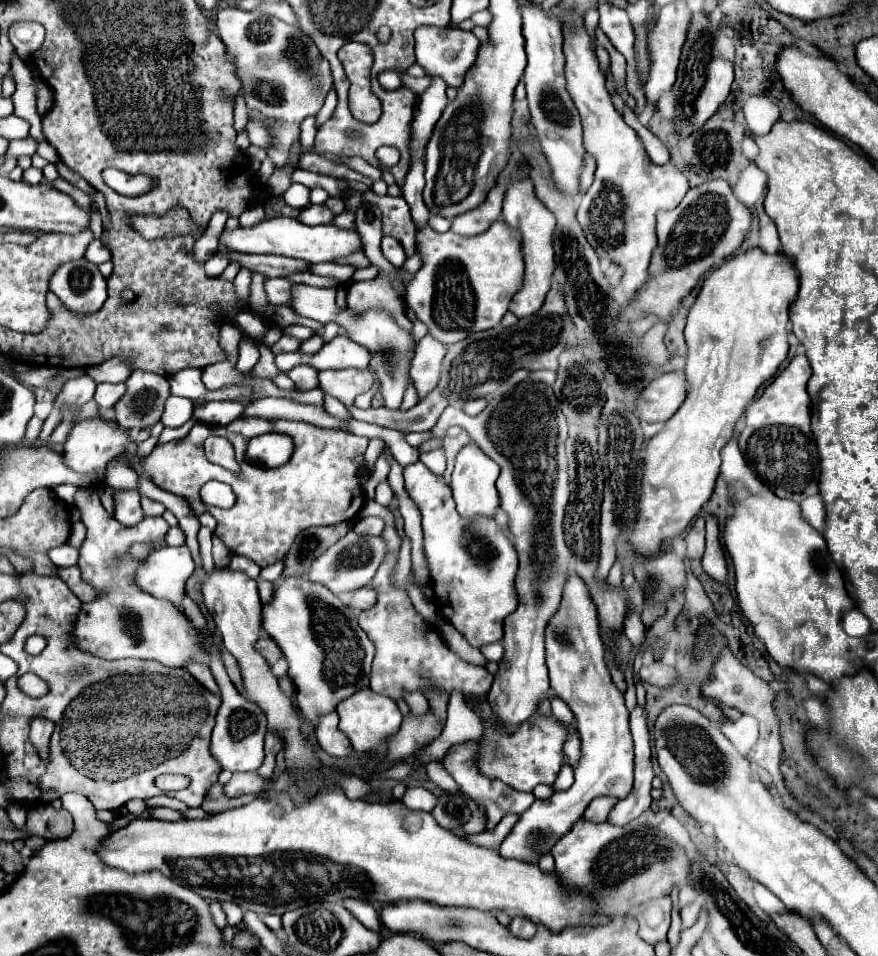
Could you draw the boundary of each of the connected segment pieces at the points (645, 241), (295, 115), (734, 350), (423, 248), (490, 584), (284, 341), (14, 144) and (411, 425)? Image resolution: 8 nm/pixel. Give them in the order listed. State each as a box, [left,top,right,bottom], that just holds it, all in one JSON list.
[[563,9,689,305],[219,5,333,167],[629,247,799,555],[405,221,523,347],[405,461,517,647],[271,335,301,355],[8,137,37,156],[347,389,449,433]]

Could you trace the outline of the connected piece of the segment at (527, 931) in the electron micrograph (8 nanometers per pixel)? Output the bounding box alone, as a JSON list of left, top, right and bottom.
[509,917,537,939]

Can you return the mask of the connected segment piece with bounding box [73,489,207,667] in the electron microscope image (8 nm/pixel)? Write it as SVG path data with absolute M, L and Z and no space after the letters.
M79 489L75 495L75 507L79 509L81 521L87 527L87 537L79 555L79 569L83 579L103 593L97 601L81 605L73 629L75 645L101 659L153 659L167 667L183 667L189 659L199 655L199 645L207 641L205 635L197 629L191 629L181 611L177 611L169 601L155 599L135 587L133 571L141 561L123 557L133 543L163 539L165 531L169 529L167 521L163 517L145 517L135 527L123 527L103 509L95 489Z

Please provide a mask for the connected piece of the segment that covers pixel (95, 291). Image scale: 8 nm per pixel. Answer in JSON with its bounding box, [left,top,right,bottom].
[49,259,107,315]

